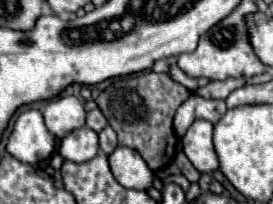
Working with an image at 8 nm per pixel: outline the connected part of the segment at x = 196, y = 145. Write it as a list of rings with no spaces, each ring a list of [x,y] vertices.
[[[195,120],[183,136],[183,152],[199,172],[215,172],[219,160],[213,148],[213,124]]]

